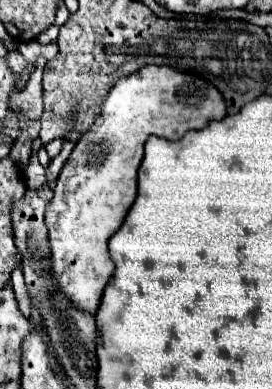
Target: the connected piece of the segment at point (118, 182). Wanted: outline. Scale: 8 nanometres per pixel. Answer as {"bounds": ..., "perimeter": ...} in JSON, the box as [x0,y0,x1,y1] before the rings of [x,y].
{"bounds":[45,65,227,315],"perimeter":[[[145,65],[139,71],[119,79],[109,91],[101,115],[95,119],[91,129],[79,139],[75,151],[67,159],[57,183],[55,195],[47,205],[45,223],[49,229],[51,243],[51,261],[53,261],[53,279],[59,283],[61,291],[75,303],[79,309],[95,315],[103,289],[113,275],[115,263],[109,255],[107,243],[111,235],[121,227],[129,207],[137,197],[137,169],[143,159],[143,145],[149,135],[157,135],[163,139],[179,139],[187,131],[203,129],[211,123],[211,119],[223,119],[227,115],[227,107],[223,95],[209,81],[177,71],[169,65]]]}

